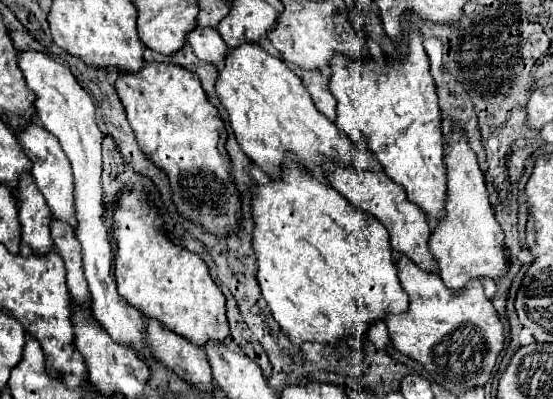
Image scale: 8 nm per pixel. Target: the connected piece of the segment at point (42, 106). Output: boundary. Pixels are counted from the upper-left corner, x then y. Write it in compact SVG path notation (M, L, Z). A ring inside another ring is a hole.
M21 50L19 52L19 68L25 76L27 88L37 96L35 106L35 118L59 138L59 144L65 152L65 156L71 162L73 178L75 178L75 218L77 218L77 240L81 242L81 256L83 256L83 270L89 284L91 294L91 310L95 320L105 326L105 330L113 336L113 340L133 346L143 358L153 358L149 348L145 346L145 318L139 310L129 306L125 302L115 286L115 280L111 278L111 244L109 244L109 228L103 220L103 190L101 190L101 142L103 134L97 124L97 106L93 102L93 96L77 82L73 72L53 60L45 52L37 50Z

